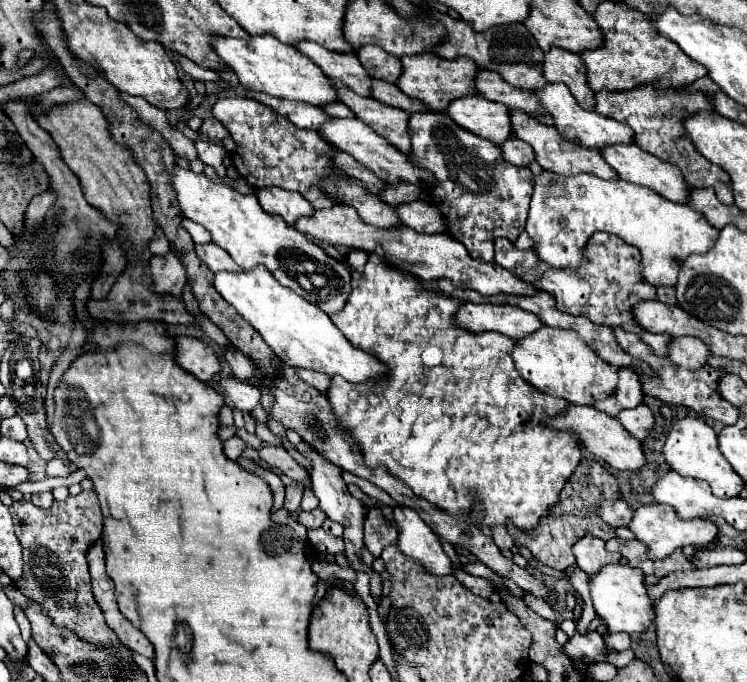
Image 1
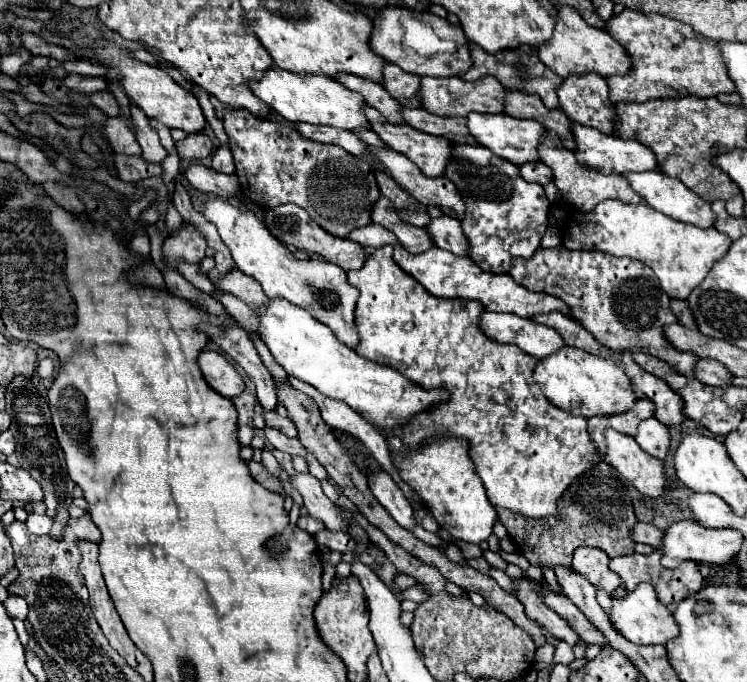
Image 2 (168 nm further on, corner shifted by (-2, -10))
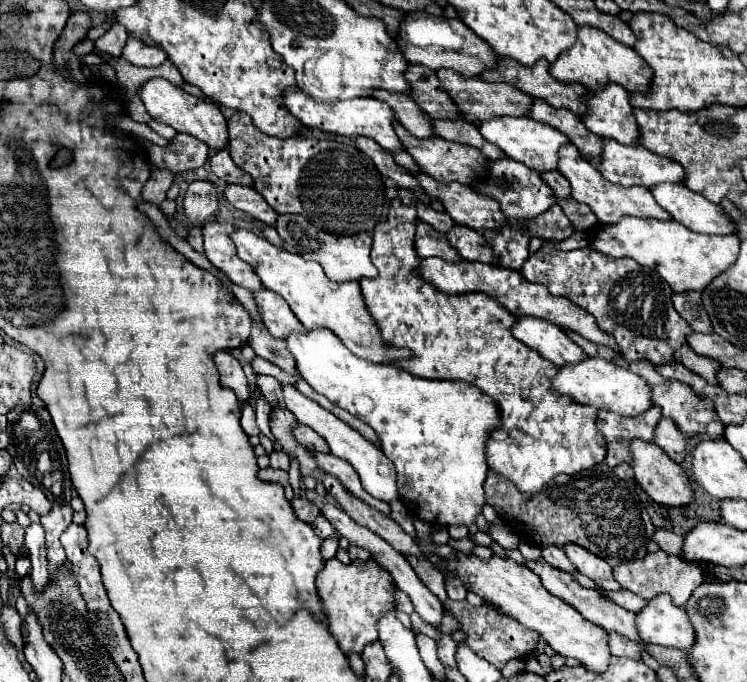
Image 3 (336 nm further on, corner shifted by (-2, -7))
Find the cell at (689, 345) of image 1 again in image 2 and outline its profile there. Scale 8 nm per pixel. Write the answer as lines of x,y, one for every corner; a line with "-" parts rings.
697,359
695,363
695,377
705,383
705,385
713,385
713,387
725,387
731,381
731,373
717,363
715,359

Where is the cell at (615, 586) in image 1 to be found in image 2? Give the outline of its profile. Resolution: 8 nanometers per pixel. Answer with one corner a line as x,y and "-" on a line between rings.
639,583
633,591
627,591
623,597
613,597
609,619
625,639
637,645
665,645
669,639
673,639
673,635
679,633
671,611
657,599
655,589
649,583

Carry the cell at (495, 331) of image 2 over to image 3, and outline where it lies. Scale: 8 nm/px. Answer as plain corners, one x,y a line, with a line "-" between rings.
519,318
513,324
513,336
537,350
557,368
585,360
585,352
559,326
541,318

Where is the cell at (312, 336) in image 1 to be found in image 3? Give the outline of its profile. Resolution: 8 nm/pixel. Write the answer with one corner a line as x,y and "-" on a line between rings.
317,328
307,334
291,334
287,338
287,346
295,356
299,374
315,392
327,396
333,404
341,406
349,414
361,418
379,434
383,454
397,468
399,498
415,518
433,526
469,526
475,522
475,516
485,504
485,440
489,440
489,432
493,432
493,428
501,426
497,404
493,404
485,392
467,382
413,378
413,374
405,372
403,368
371,364
351,354
343,342
325,328

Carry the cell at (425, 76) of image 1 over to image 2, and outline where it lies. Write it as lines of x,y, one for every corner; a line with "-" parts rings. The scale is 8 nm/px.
421,77
421,107
439,117
467,117
471,111
501,113
505,87
495,77
483,77
473,83
461,77

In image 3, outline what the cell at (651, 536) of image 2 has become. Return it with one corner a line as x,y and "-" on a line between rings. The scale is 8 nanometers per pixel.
655,530
653,540
663,548
663,552
673,554
673,556
681,556
681,544
683,544
683,536
677,536
669,530

